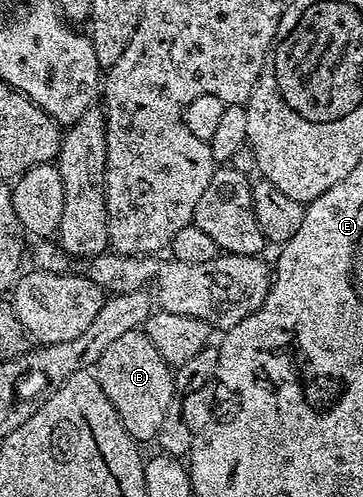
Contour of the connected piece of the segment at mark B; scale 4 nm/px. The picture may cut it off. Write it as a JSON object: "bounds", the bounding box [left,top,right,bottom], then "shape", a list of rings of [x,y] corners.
{"bounds":[94,330,174,443],"shape":[[[140,330],[126,332],[126,336],[114,340],[106,352],[97,360],[94,373],[98,384],[102,384],[102,392],[114,404],[126,432],[135,438],[137,443],[151,443],[156,437],[158,428],[162,428],[162,416],[166,416],[166,408],[174,401],[172,379],[173,367],[162,360],[158,348]]]}

